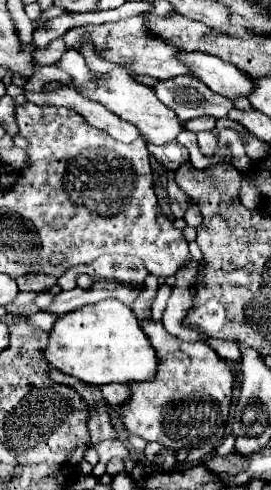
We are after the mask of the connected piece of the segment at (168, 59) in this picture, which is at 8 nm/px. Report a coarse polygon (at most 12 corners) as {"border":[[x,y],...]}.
{"border":[[141,17],[73,27],[69,49],[91,43],[131,77],[189,75],[179,49],[153,39]]}

